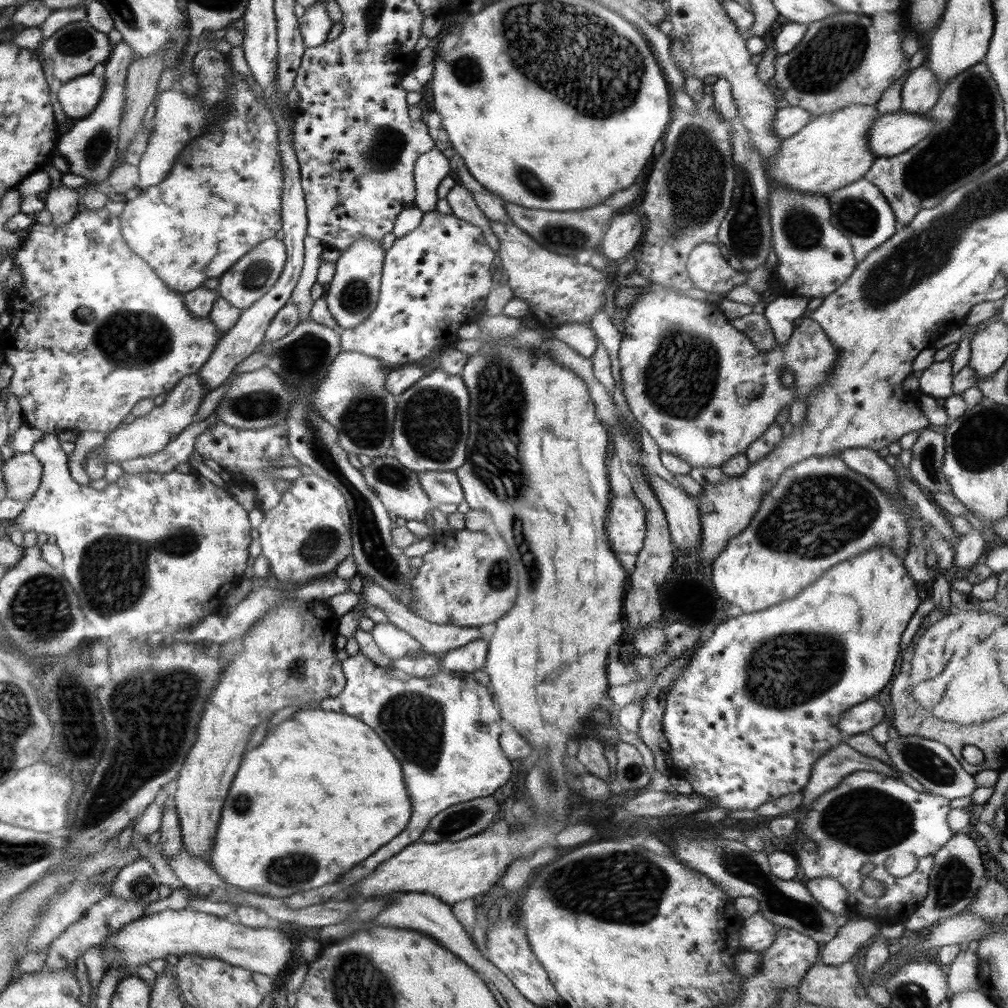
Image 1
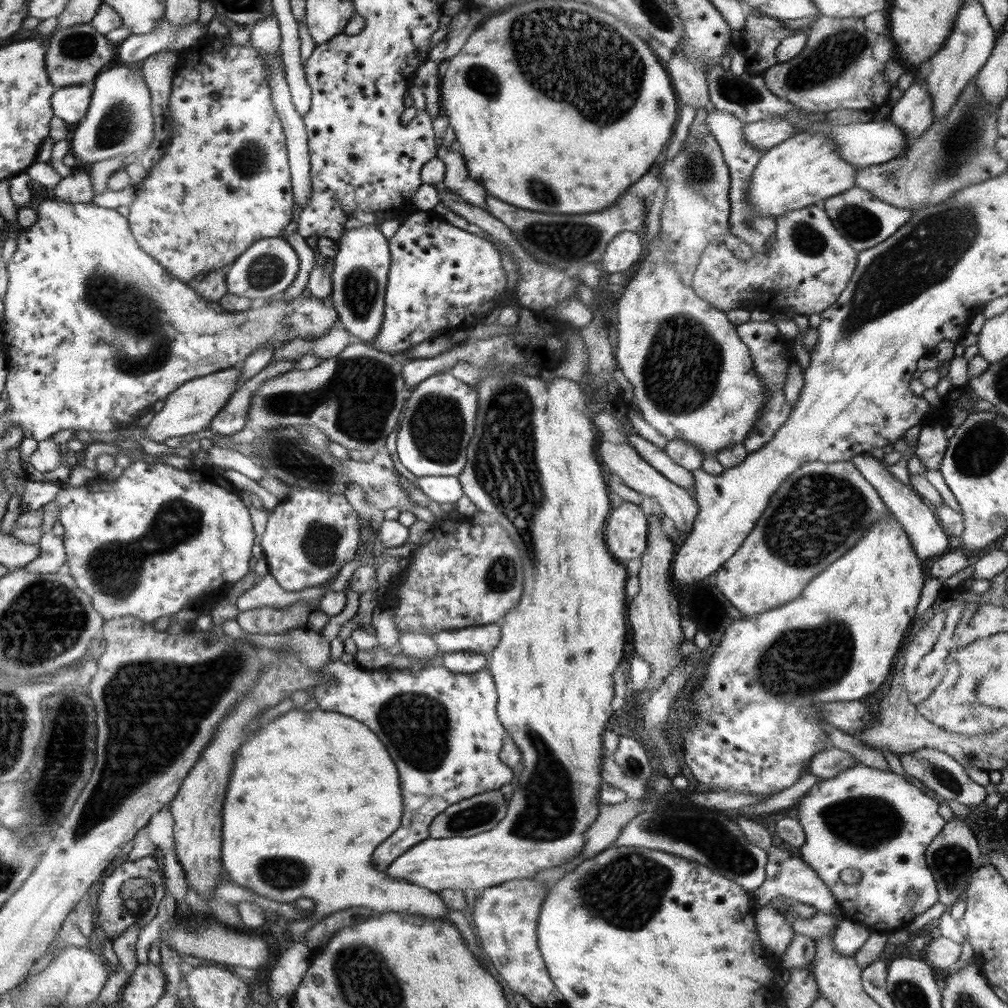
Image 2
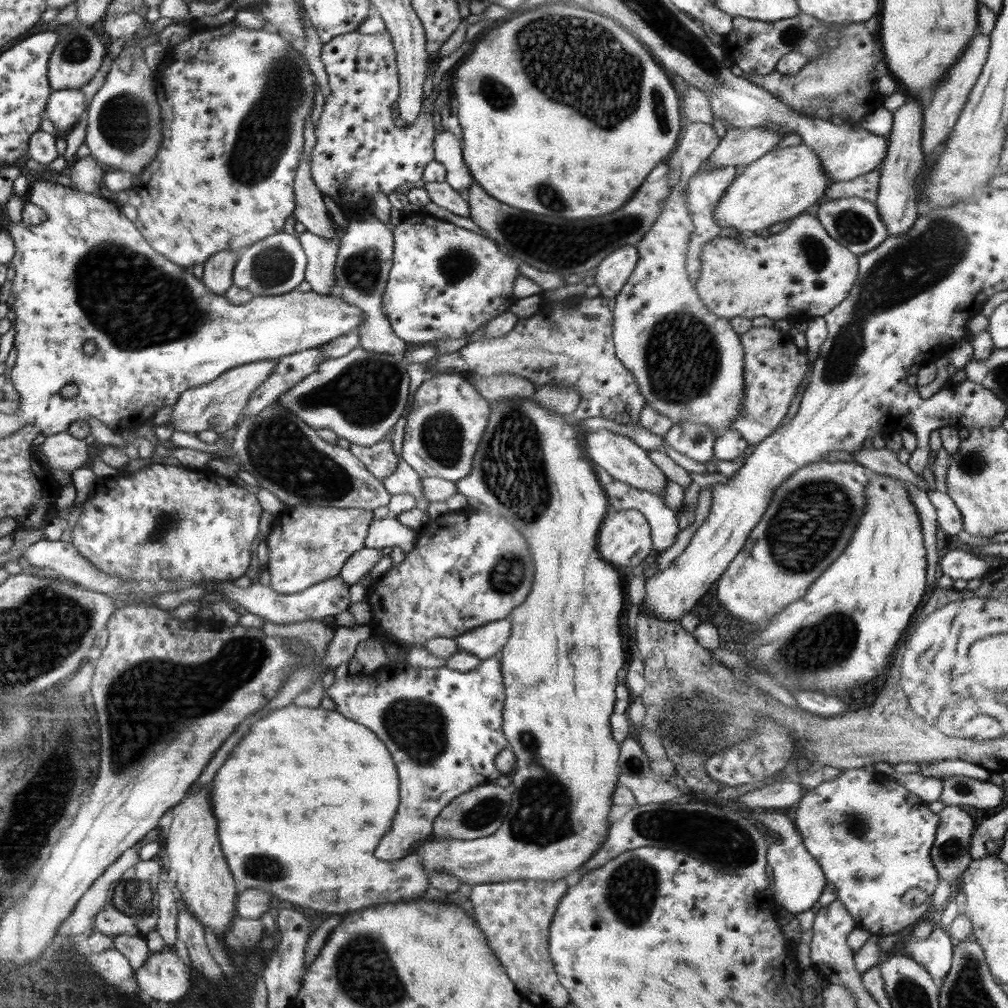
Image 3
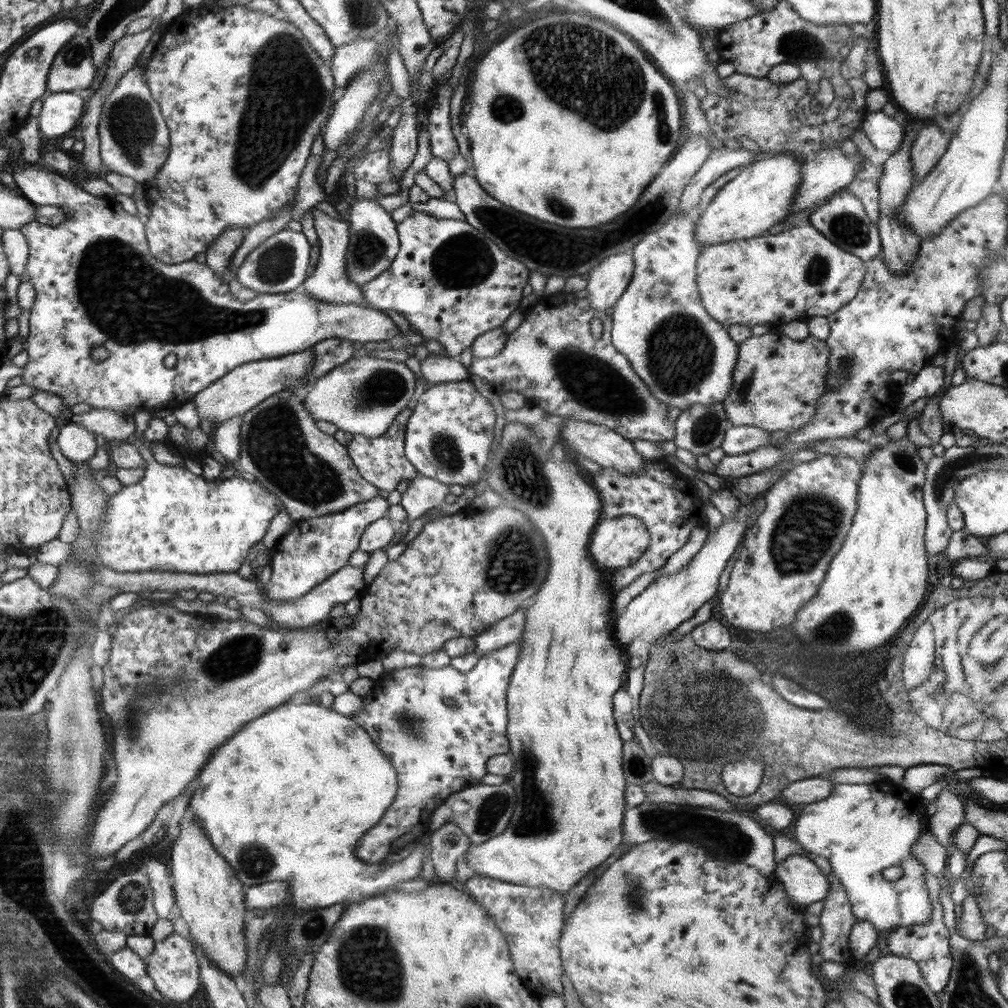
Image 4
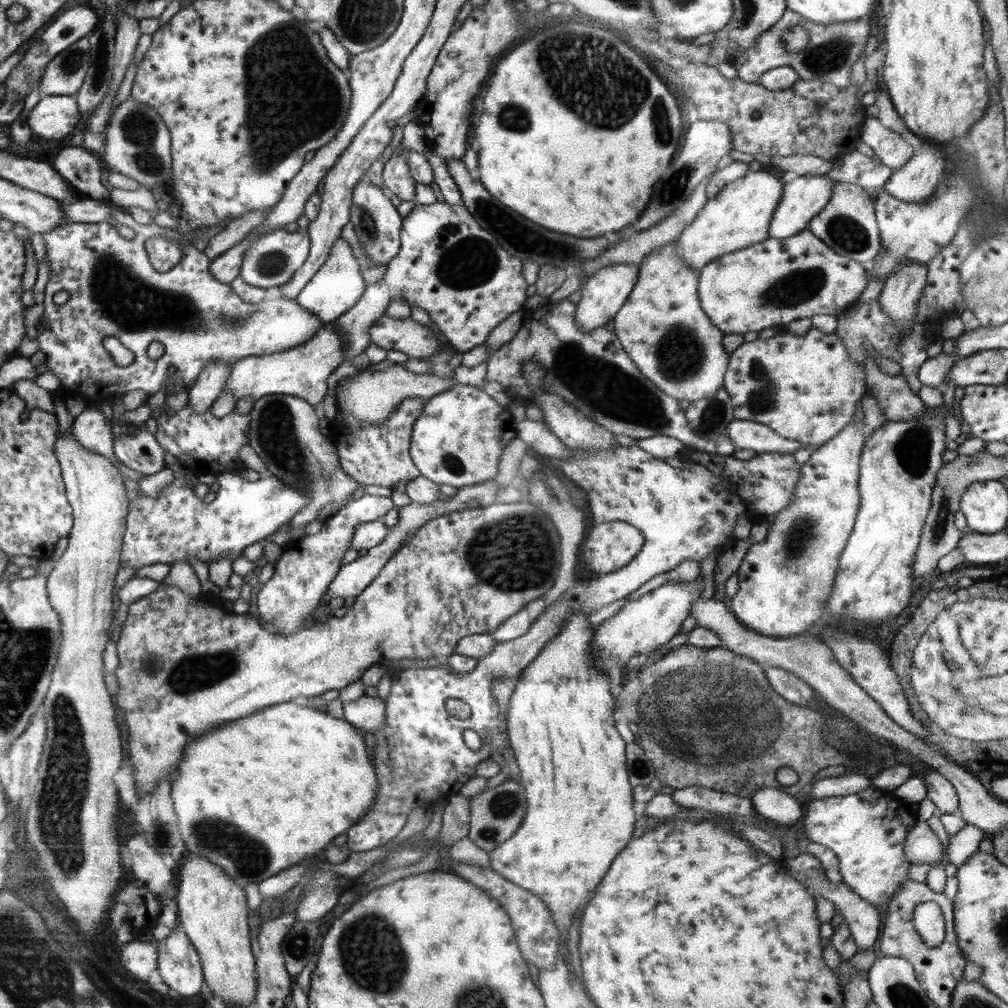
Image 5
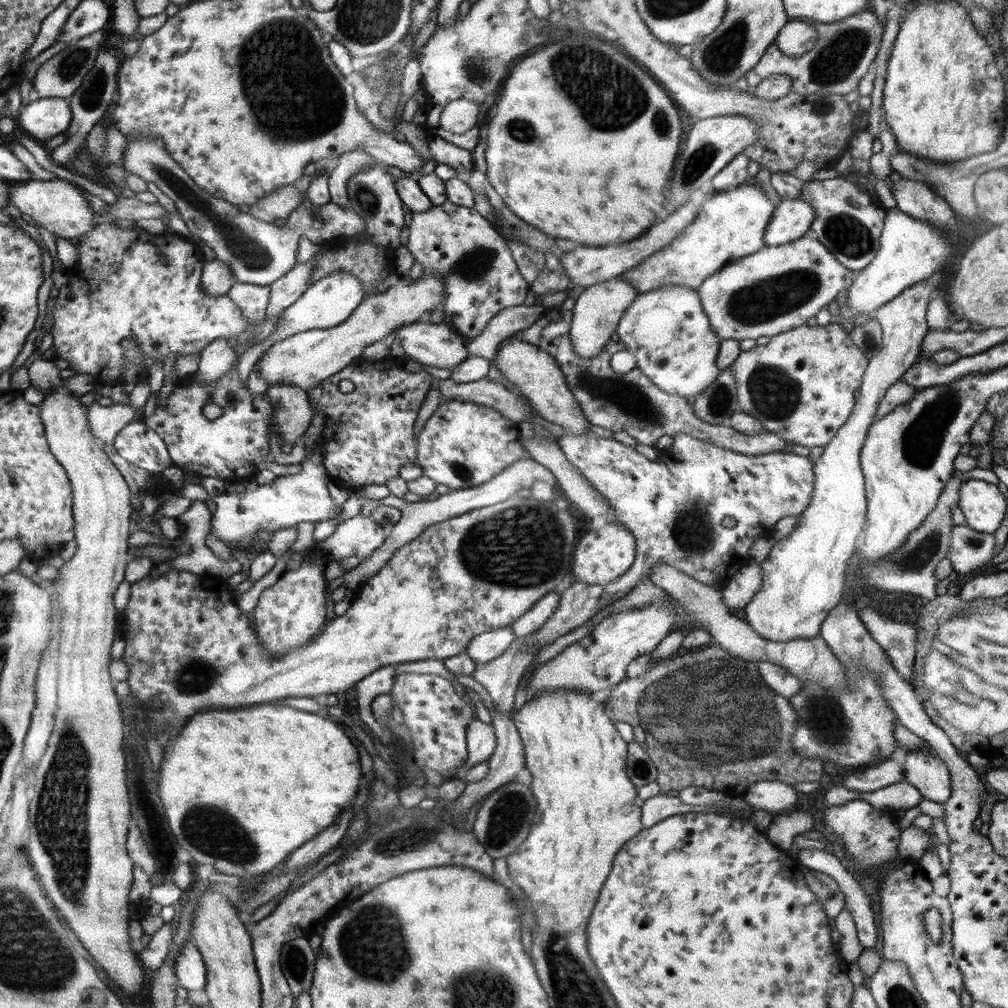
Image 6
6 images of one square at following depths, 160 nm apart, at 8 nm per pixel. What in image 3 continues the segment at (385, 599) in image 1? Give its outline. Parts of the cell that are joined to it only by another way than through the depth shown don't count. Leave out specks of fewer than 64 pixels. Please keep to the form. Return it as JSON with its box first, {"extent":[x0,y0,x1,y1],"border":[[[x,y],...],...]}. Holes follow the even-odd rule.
{"extent":[454,618,511,660],"border":[[[511,618],[488,622],[454,638],[460,650],[469,652],[481,660],[498,656],[511,635]]]}

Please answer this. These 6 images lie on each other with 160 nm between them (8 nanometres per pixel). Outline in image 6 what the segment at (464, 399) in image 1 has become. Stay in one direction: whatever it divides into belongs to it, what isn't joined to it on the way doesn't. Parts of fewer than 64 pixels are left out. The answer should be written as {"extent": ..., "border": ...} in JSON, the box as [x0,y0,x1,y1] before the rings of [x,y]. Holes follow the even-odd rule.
{"extent":[417,400,529,490],"border":[[[443,400],[432,417],[424,424],[419,433],[417,444],[417,462],[422,474],[438,484],[444,484],[451,490],[462,490],[480,486],[494,475],[505,470],[510,464],[522,459],[529,459],[528,451],[523,447],[519,424],[516,424],[492,408],[464,400]]]}

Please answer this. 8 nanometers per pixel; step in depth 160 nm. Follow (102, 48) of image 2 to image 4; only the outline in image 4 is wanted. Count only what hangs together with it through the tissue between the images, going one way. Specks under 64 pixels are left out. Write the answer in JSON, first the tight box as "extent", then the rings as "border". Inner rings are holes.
{"extent":[47,32,98,95],"border":[[[80,32],[56,54],[50,66],[47,90],[52,93],[78,91],[87,95],[98,78],[90,41],[84,32]]]}

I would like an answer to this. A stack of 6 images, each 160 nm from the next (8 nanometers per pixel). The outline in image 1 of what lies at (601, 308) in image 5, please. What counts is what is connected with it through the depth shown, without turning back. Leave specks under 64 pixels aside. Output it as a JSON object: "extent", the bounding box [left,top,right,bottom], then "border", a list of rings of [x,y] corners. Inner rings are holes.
{"extent":[600,209,642,263],"border":[[[635,209],[615,216],[603,234],[600,251],[612,263],[626,258],[640,244],[642,216]]]}

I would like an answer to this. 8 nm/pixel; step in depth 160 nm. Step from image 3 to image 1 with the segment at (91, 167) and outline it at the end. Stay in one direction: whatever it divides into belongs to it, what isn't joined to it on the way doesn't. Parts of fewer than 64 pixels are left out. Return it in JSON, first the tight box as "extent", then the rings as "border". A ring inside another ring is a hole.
{"extent":[43,184,81,227],"border":[[[63,184],[55,189],[50,188],[43,194],[43,197],[44,210],[52,215],[50,225],[55,227],[70,222],[81,204],[81,198],[78,196],[76,189],[68,188]]]}

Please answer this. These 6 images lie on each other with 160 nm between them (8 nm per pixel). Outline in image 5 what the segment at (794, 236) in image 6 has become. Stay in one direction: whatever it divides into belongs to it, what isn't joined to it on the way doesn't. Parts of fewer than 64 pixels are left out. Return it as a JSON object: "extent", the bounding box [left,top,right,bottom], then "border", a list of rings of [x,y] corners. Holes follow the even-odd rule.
{"extent":[769,174,836,239],"border":[[[825,174],[789,177],[783,188],[782,199],[778,202],[778,206],[774,211],[769,226],[769,236],[780,239],[790,238],[807,228],[809,222],[832,198],[833,184],[835,182],[836,180],[831,180]]]}

